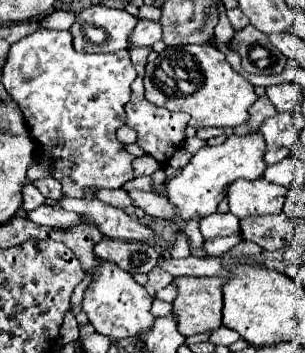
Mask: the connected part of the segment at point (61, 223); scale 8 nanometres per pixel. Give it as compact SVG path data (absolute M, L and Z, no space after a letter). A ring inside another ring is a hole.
M58 203L52 205L52 207L50 205L40 205L32 213L24 213L24 209L20 209L18 215L28 217L36 225L48 225L48 227L56 227L56 229L70 229L70 227L76 227L76 225L82 223L80 215L64 211L62 207L58 207Z

